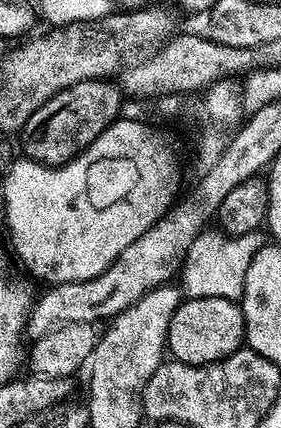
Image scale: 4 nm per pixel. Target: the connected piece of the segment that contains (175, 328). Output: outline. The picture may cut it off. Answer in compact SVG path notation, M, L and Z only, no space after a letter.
M225 297L184 298L169 321L166 350L172 360L204 367L206 363L217 363L220 359L229 357L233 352L240 350L244 346L246 334L243 308L236 300Z

